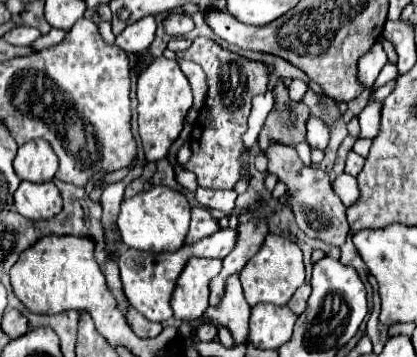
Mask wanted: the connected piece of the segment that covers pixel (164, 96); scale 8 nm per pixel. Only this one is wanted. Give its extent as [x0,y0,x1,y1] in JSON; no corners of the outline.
[136,57,192,161]

